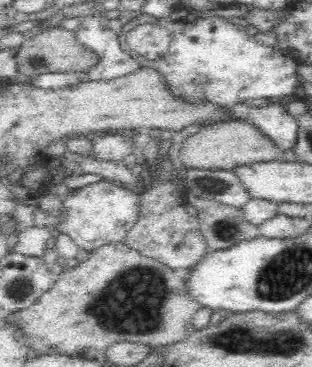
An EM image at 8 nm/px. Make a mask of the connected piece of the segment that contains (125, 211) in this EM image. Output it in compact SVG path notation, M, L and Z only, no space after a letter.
M101 179L63 197L59 230L71 237L75 246L91 253L107 244L126 243L131 228L140 217L140 196L136 189Z

